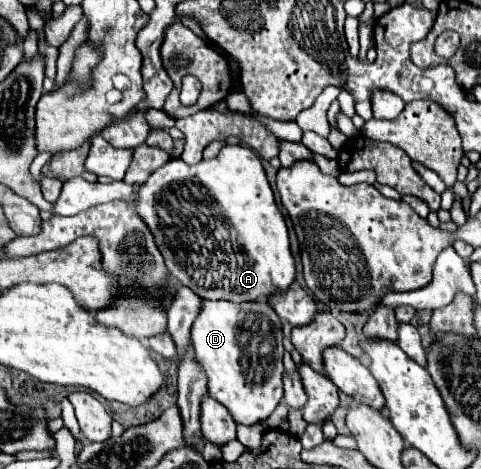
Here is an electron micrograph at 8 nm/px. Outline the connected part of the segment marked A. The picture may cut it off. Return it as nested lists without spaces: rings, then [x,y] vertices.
[[[224,146],[216,158],[201,160],[195,165],[188,165],[180,158],[168,160],[164,166],[154,170],[136,192],[126,182],[88,184],[84,178],[72,178],[64,184],[52,214],[74,216],[112,200],[124,200],[136,208],[138,216],[154,234],[170,276],[180,284],[188,284],[188,288],[204,300],[228,300],[236,304],[268,300],[272,294],[288,290],[288,286],[296,280],[296,260],[290,252],[284,216],[274,202],[260,158],[246,146]]]

